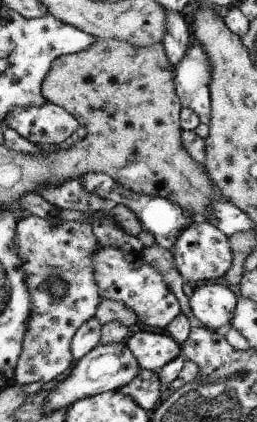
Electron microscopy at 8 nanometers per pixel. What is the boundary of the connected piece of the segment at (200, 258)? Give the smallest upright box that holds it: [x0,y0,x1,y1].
[170,220,233,285]

